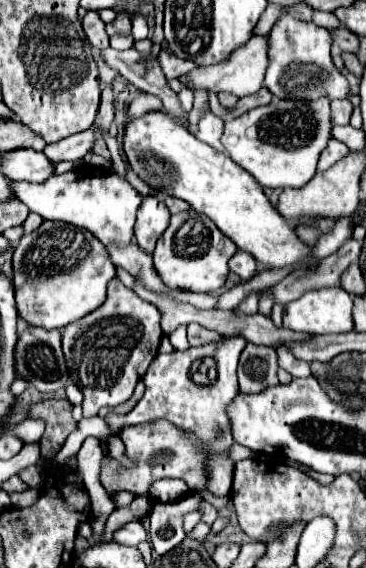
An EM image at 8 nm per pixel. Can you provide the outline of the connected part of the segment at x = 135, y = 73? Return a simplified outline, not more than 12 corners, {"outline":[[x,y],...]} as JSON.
{"outline":[[159,44],[101,50],[109,68],[135,88],[159,96],[165,110],[189,126],[187,112],[167,86]]}

